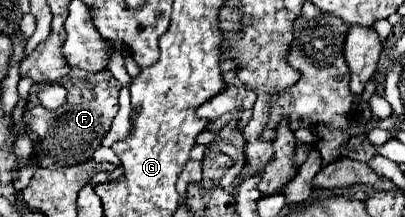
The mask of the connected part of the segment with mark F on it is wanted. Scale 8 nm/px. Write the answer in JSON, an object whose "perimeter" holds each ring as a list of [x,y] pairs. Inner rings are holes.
{"perimeter":[[[72,69],[66,77],[58,81],[66,87],[66,103],[54,111],[48,111],[38,101],[38,91],[32,89],[30,101],[24,111],[24,123],[30,123],[38,131],[38,141],[34,143],[36,165],[48,169],[60,169],[68,165],[78,165],[80,161],[90,161],[96,145],[102,145],[104,135],[112,127],[112,119],[118,113],[118,93],[122,85],[112,77],[110,71],[86,73],[84,69]]]}

